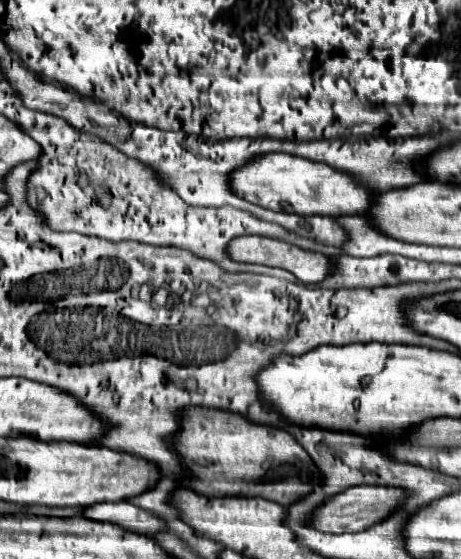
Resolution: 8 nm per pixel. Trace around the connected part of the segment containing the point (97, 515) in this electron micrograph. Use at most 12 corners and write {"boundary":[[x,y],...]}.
{"boundary":[[94,504],[82,516],[128,532],[162,532],[150,512],[122,504]]}

